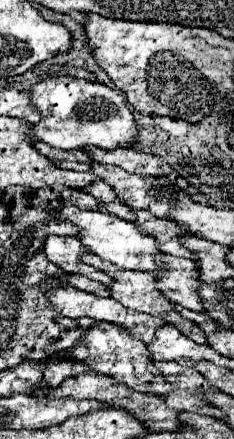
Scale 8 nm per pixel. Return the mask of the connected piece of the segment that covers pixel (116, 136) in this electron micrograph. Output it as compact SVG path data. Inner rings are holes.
M57 76L45 78L43 82L31 88L33 106L41 112L41 122L33 126L33 138L61 148L85 148L85 146L99 146L105 150L117 148L131 148L133 140L139 134L139 126L129 110L125 96L109 88L101 82L79 80L71 76Z

